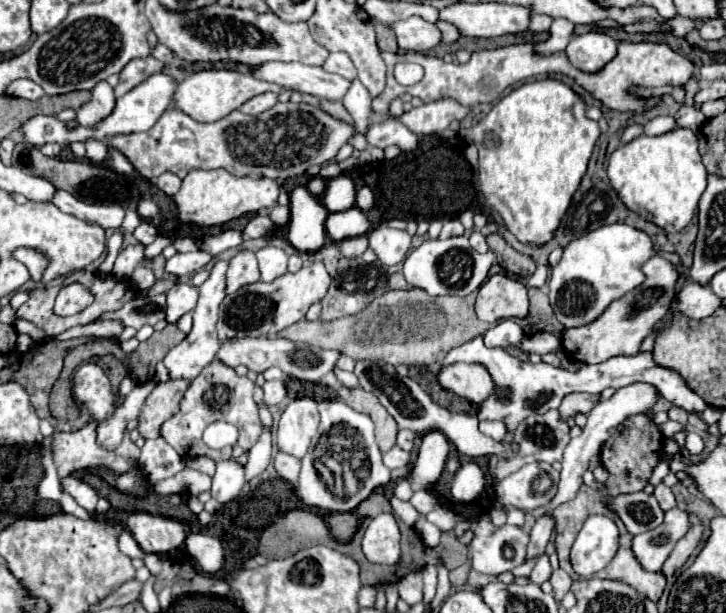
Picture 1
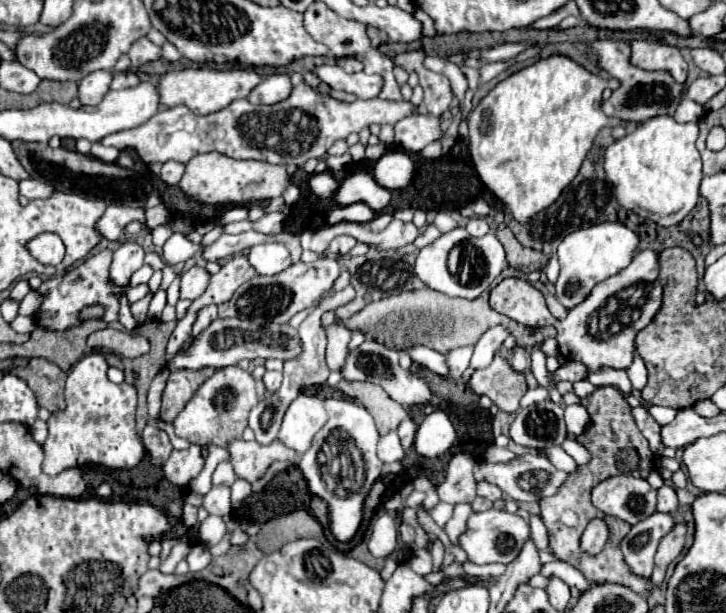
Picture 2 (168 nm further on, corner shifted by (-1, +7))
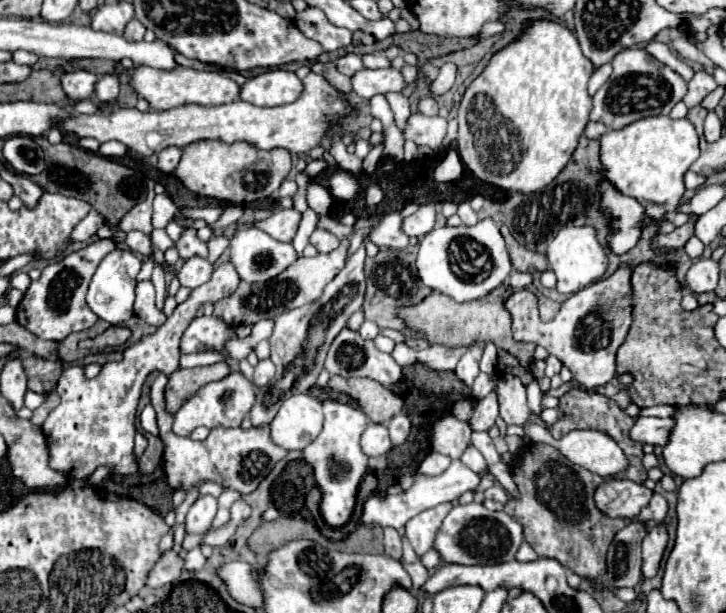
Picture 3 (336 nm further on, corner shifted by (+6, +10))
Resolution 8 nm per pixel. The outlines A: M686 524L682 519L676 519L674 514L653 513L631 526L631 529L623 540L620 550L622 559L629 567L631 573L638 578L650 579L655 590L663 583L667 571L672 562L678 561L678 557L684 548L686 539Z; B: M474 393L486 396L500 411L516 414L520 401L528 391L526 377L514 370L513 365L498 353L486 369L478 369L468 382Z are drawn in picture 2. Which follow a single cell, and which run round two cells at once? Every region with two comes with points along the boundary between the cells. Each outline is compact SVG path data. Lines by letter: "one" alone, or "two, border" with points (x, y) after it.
A: two, border (677, 519), (656, 546), (650, 578)
B: one

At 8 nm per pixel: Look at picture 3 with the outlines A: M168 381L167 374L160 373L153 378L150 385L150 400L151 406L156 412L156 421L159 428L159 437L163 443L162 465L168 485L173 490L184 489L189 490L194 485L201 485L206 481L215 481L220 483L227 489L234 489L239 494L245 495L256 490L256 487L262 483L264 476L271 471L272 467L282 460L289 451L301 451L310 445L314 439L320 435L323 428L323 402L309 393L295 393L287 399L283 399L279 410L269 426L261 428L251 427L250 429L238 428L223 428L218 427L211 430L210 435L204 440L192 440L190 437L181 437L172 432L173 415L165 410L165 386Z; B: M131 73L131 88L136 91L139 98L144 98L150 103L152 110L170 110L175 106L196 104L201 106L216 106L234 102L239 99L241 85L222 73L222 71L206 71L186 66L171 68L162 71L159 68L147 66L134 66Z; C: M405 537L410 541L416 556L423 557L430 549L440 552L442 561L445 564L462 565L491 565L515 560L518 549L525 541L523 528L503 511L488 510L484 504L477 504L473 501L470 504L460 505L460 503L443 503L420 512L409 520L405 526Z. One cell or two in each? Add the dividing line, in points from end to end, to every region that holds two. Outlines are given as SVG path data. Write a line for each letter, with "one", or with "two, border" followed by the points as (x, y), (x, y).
A: two, border (269, 426), (270, 438), (288, 451)
B: one
C: two, border (454, 504), (444, 516), (437, 529), (433, 548)

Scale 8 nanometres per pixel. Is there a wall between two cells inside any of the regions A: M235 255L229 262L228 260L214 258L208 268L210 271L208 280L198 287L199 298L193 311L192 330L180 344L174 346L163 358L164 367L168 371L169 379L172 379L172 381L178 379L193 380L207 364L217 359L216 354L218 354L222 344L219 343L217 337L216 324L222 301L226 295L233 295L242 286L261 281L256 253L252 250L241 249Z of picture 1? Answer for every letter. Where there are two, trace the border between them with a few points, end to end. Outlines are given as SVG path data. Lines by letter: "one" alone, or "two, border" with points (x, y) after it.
A: two, border (229, 262), (225, 272), (225, 291), (227, 294)

